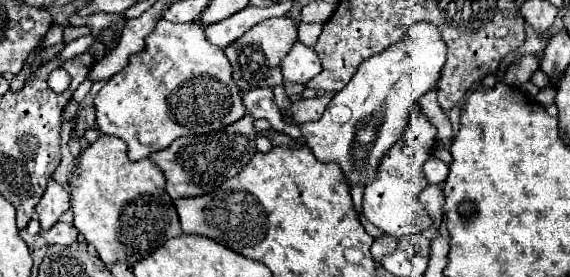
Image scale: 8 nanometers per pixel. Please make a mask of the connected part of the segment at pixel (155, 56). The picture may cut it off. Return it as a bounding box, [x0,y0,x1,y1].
[94,19,246,161]

